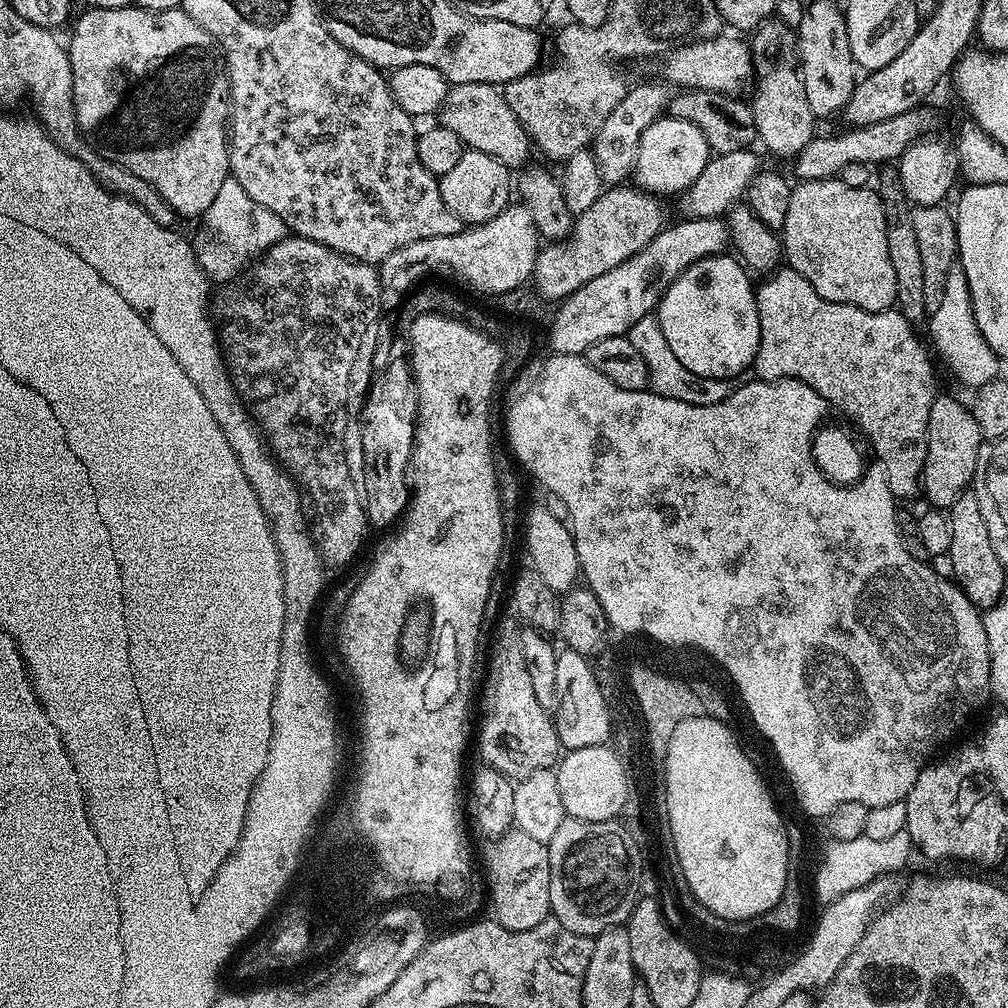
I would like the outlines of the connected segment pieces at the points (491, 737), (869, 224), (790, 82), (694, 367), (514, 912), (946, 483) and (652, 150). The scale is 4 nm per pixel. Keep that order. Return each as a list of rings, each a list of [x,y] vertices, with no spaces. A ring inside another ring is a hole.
[[[512,618],[497,626],[492,661],[484,676],[484,693],[478,696],[480,756],[487,767],[509,778],[523,778],[534,774],[534,770],[552,768],[562,755],[553,717],[534,695],[526,658],[522,658],[520,629],[521,625]]]
[[[839,178],[826,180],[802,180],[793,187],[790,194],[790,207],[786,209],[786,222],[782,229],[782,256],[787,267],[793,268],[822,298],[839,304],[858,306],[867,312],[886,312],[896,304],[896,283],[894,282],[894,266],[890,266],[890,250],[886,250],[886,214],[884,204],[880,201],[879,191],[871,187],[859,188],[858,186],[846,186]]]
[[[769,18],[751,36],[754,91],[750,107],[759,143],[764,143],[776,156],[795,158],[818,132],[818,118],[810,110],[810,102],[806,102],[806,90],[800,81],[796,33],[779,18]]]
[[[721,254],[694,262],[665,290],[654,315],[660,321],[662,334],[666,336],[675,357],[694,374],[732,380],[755,365],[760,345],[760,319],[756,288],[751,278],[745,265],[735,255]]]
[[[512,830],[495,846],[492,864],[496,869],[488,876],[488,892],[492,895],[491,915],[508,932],[530,930],[538,926],[538,922],[549,919],[552,910],[550,858],[545,845],[535,844],[523,832]]]
[[[937,395],[928,415],[928,445],[924,459],[922,496],[936,510],[947,510],[976,479],[978,450],[982,443],[980,427],[967,407],[952,396]]]
[[[665,114],[646,130],[642,130],[642,138],[636,155],[634,184],[637,188],[651,192],[657,198],[675,197],[685,192],[692,183],[706,170],[706,162],[710,158],[710,149],[706,142],[706,134],[694,126],[694,122],[686,122],[682,118]]]

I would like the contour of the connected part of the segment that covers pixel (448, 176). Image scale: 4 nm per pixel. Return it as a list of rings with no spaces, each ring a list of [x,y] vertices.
[[[465,150],[460,161],[439,177],[439,181],[442,202],[446,202],[452,213],[468,226],[485,224],[508,207],[514,196],[514,176],[510,169],[498,162],[498,158],[481,152]]]

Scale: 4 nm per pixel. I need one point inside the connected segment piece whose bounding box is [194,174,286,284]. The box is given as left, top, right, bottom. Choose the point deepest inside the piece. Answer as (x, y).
(235, 227)

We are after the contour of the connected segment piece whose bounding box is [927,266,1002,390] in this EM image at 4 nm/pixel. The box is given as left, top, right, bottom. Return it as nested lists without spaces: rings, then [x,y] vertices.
[[[959,266],[952,268],[950,270],[950,274],[946,274],[946,290],[944,291],[944,297],[942,298],[942,302],[938,302],[938,310],[934,310],[930,313],[930,319],[927,321],[928,328],[932,331],[932,344],[931,347],[934,349],[936,347],[936,352],[941,356],[942,359],[948,363],[948,368],[953,372],[954,375],[957,376],[958,379],[961,380],[962,383],[965,384],[969,390],[975,390],[981,388],[982,386],[986,386],[986,382],[990,382],[991,380],[997,379],[1001,375],[1000,367],[1002,367],[1002,361],[999,356],[994,354],[994,350],[990,350],[990,346],[986,342],[986,338],[982,338],[982,334],[978,330],[978,326],[976,325],[976,318],[974,316],[974,310],[972,309],[972,298],[970,296],[970,286],[966,280],[966,274],[959,268]]]

